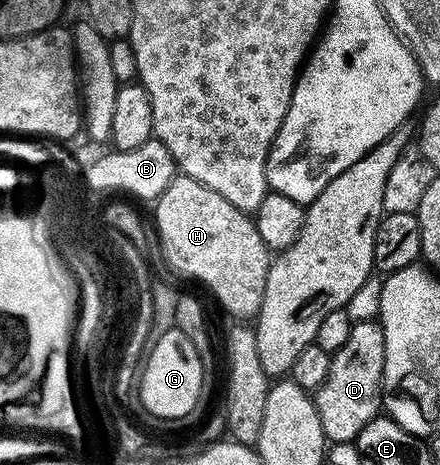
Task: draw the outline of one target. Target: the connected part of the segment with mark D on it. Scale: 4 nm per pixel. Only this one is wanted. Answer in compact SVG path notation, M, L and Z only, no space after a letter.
M380 320L354 321L351 327L351 336L339 351L333 354L331 371L315 394L319 423L323 423L326 442L356 442L359 431L367 427L382 412L383 409L383 382L385 380L385 336Z

